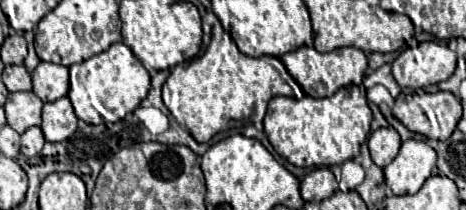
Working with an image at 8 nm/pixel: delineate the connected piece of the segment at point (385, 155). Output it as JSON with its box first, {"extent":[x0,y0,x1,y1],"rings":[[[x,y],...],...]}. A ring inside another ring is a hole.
{"extent":[369,127,401,167],"rings":[[[393,127],[377,129],[369,137],[371,159],[375,161],[377,167],[389,165],[395,159],[395,155],[399,153],[399,147],[401,147],[401,139],[399,139],[399,133]]]}

